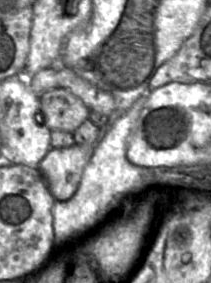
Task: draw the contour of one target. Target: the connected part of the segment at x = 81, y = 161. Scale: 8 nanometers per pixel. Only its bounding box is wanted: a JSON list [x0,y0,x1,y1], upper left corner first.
[38,144,95,201]

